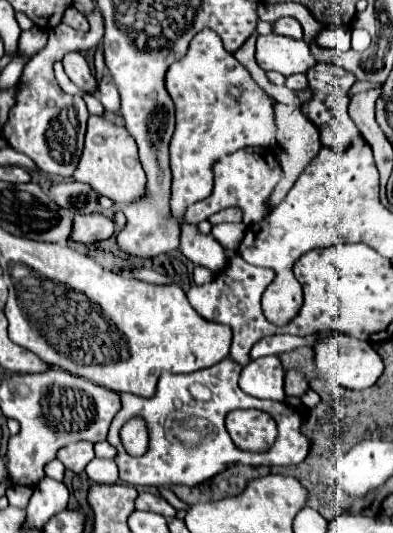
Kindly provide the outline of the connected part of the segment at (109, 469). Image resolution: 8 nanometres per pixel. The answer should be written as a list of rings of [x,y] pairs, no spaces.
[[[95,457],[87,465],[85,471],[87,471],[89,479],[95,481],[95,483],[115,483],[115,481],[119,481],[119,477],[117,477],[117,465],[111,459],[97,459]]]

